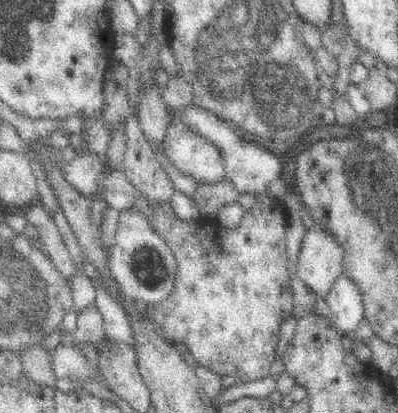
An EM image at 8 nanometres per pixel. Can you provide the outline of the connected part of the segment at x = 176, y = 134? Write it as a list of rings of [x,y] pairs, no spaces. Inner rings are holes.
[[[181,123],[168,128],[163,136],[162,150],[173,167],[199,183],[213,184],[226,178],[222,157],[213,143],[191,133]]]

